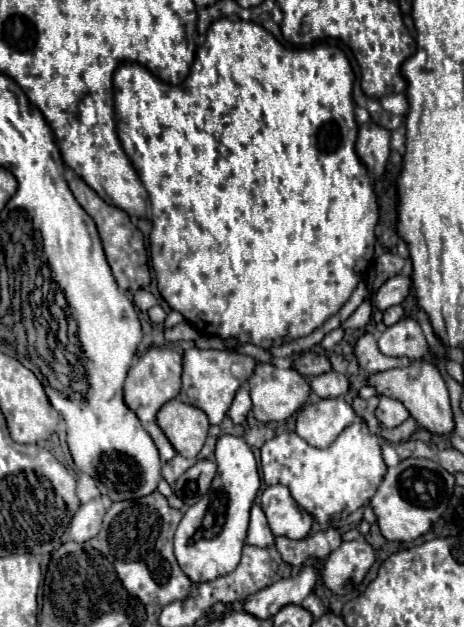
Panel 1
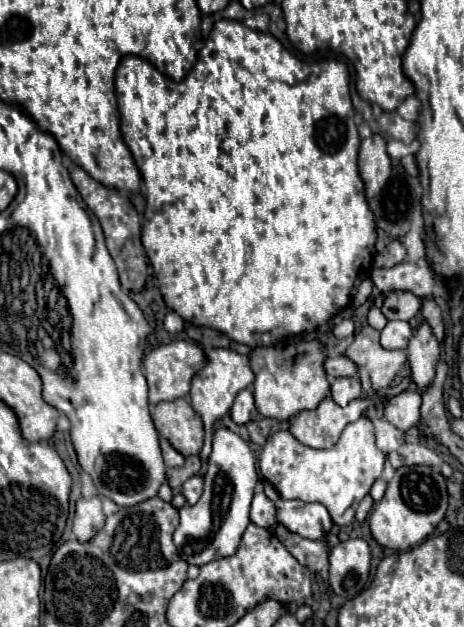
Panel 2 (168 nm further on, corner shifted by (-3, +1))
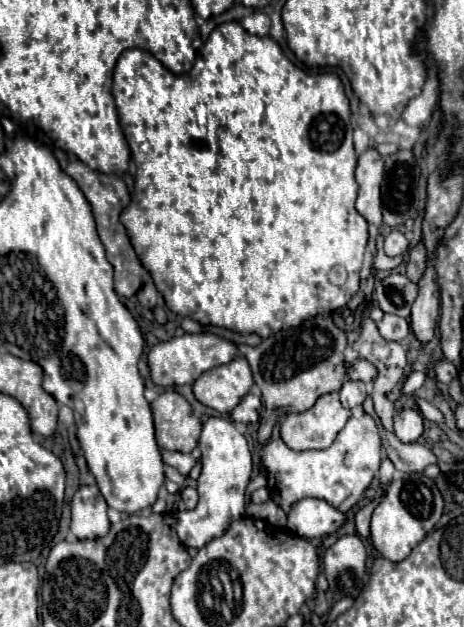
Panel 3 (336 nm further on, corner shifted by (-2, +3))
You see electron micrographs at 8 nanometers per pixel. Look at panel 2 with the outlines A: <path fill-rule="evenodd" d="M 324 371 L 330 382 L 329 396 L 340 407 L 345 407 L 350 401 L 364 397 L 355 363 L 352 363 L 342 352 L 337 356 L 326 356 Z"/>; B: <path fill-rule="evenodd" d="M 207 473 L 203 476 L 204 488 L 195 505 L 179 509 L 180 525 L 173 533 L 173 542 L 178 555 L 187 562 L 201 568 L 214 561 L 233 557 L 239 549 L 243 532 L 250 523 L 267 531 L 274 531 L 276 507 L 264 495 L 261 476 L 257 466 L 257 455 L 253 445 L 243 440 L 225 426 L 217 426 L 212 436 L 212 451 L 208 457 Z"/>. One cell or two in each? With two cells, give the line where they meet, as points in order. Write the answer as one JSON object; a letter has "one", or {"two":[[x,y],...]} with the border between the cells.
{"A":{"two":[[357,376],[337,376],[329,381]]},"B":{"two":[[259,483],[255,486],[250,499],[250,522]]}}

